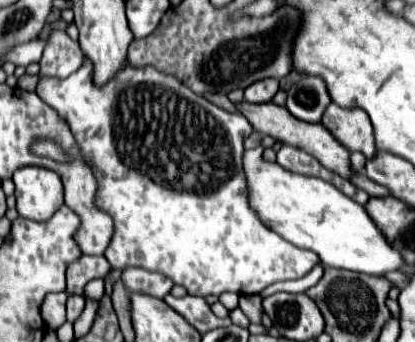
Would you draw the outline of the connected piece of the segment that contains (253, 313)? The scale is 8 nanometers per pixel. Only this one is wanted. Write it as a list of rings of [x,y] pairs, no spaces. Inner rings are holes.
[[[241,295],[241,299],[239,299],[239,309],[247,315],[247,319],[249,319],[251,323],[261,325],[263,307],[261,307],[261,297],[259,297],[259,295]]]

